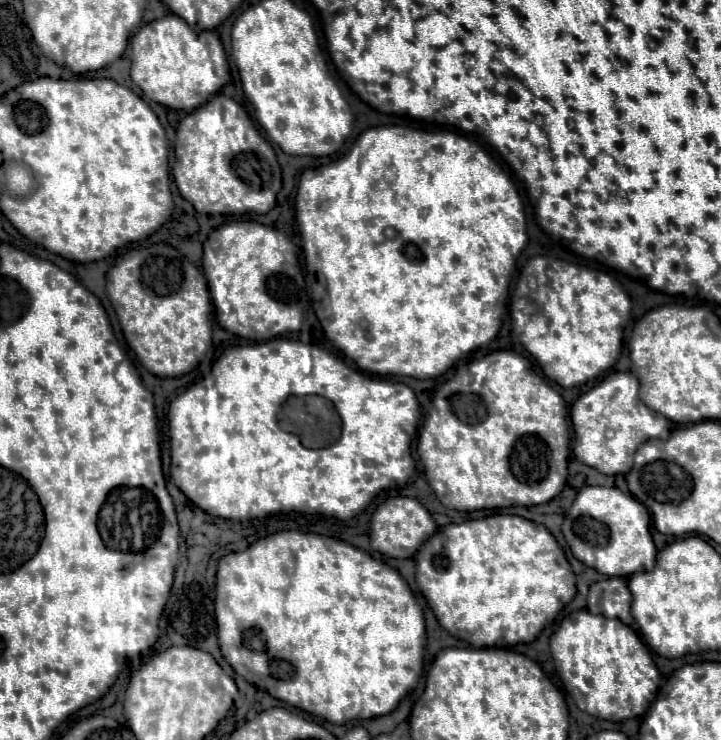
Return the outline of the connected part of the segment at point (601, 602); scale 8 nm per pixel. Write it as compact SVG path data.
M619 577L591 585L587 603L589 603L587 609L593 615L615 617L615 619L621 619L629 627L635 625L629 613L629 589L627 589L627 583Z

